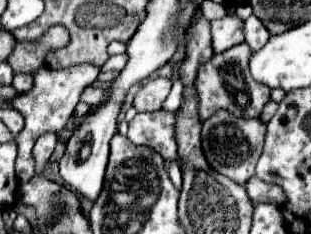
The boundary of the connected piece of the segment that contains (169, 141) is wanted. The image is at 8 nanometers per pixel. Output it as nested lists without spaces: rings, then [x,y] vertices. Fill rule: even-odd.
[[[153,111],[137,113],[129,123],[127,137],[133,145],[147,145],[155,149],[165,161],[181,161],[175,141],[175,117],[177,113]]]

